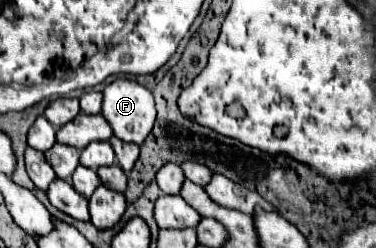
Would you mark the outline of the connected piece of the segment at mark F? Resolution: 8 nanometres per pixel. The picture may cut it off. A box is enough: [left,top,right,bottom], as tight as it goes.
[102,78,156,144]

